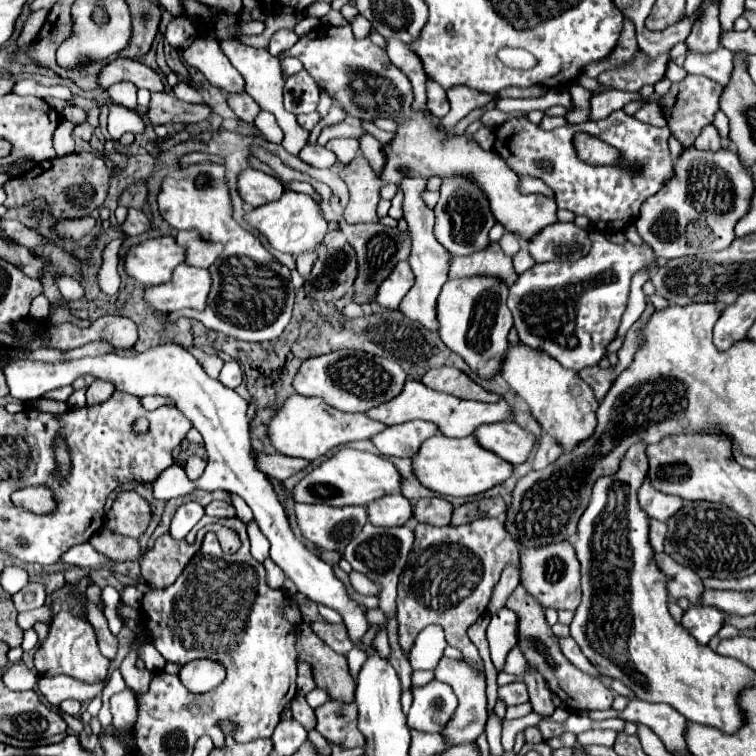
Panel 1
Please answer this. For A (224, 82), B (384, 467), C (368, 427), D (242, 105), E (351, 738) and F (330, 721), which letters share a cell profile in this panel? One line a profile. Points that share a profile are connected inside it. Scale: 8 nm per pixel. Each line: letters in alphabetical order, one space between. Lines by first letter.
A
B
C
D
E F

